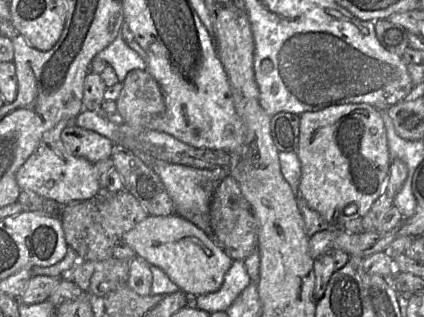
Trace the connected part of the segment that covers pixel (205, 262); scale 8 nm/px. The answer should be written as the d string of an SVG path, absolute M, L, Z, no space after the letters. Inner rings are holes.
M177 214L150 216L122 236L136 256L150 266L162 269L179 290L191 298L210 294L220 289L233 259L210 235Z

